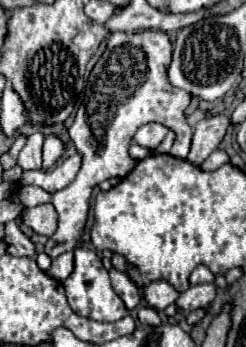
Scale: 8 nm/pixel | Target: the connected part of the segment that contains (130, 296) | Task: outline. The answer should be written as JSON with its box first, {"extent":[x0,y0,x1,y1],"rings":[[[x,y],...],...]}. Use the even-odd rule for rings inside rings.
{"extent":[109,268,142,309],"rings":[[[114,268],[109,271],[109,276],[116,295],[126,303],[128,309],[134,309],[140,303],[140,299],[142,299],[140,293],[138,293],[138,287],[124,273],[120,273]]]}

